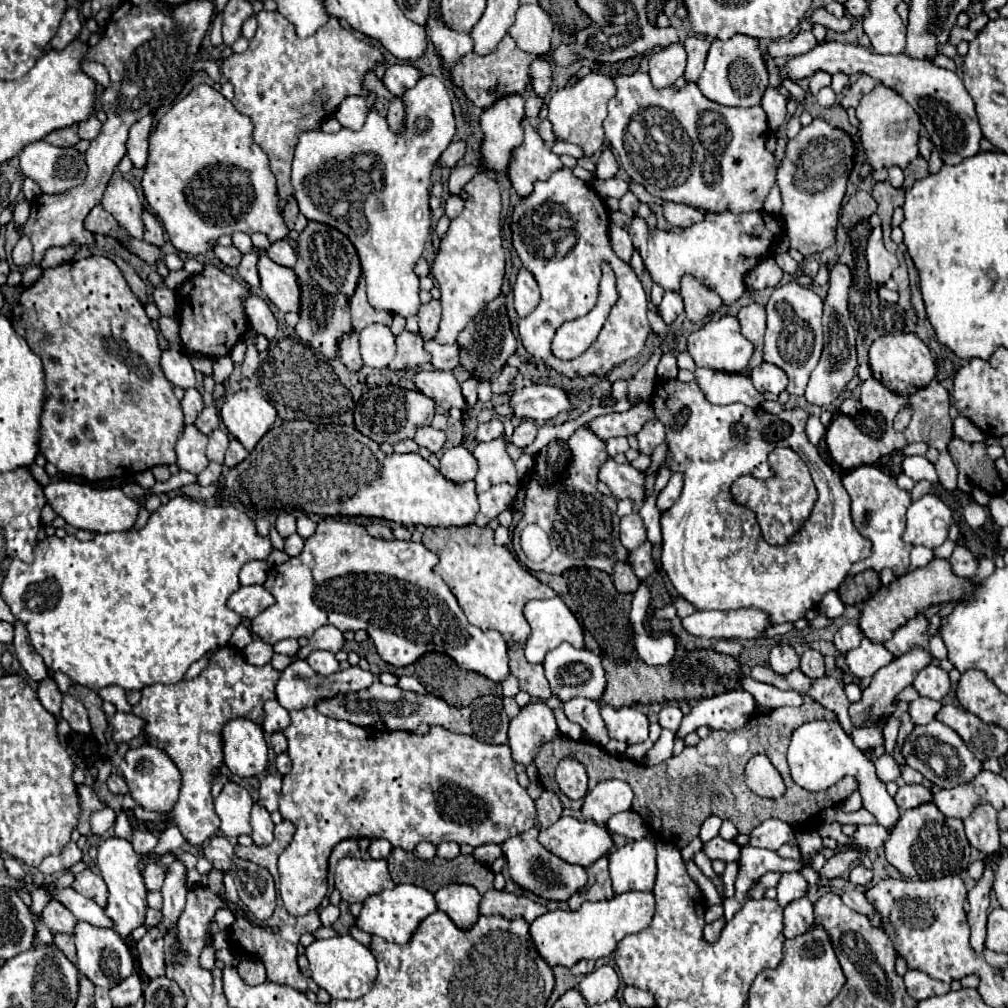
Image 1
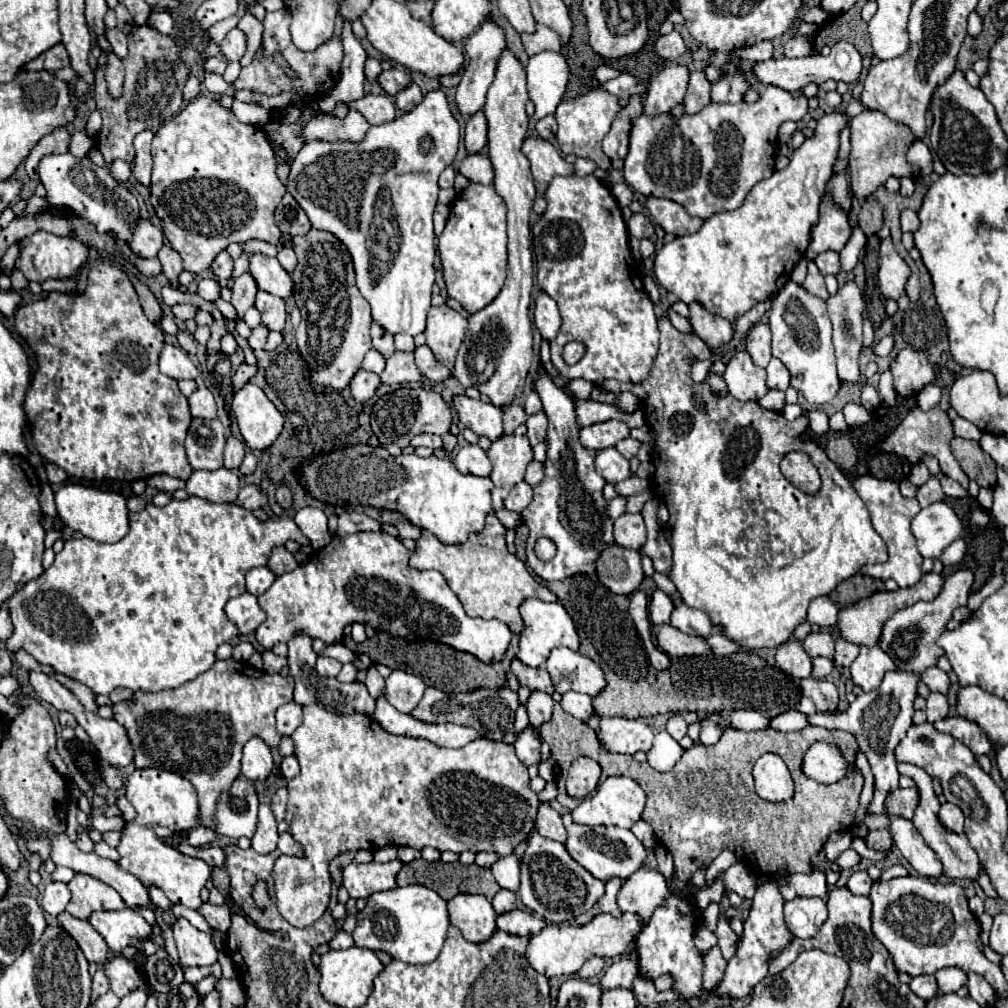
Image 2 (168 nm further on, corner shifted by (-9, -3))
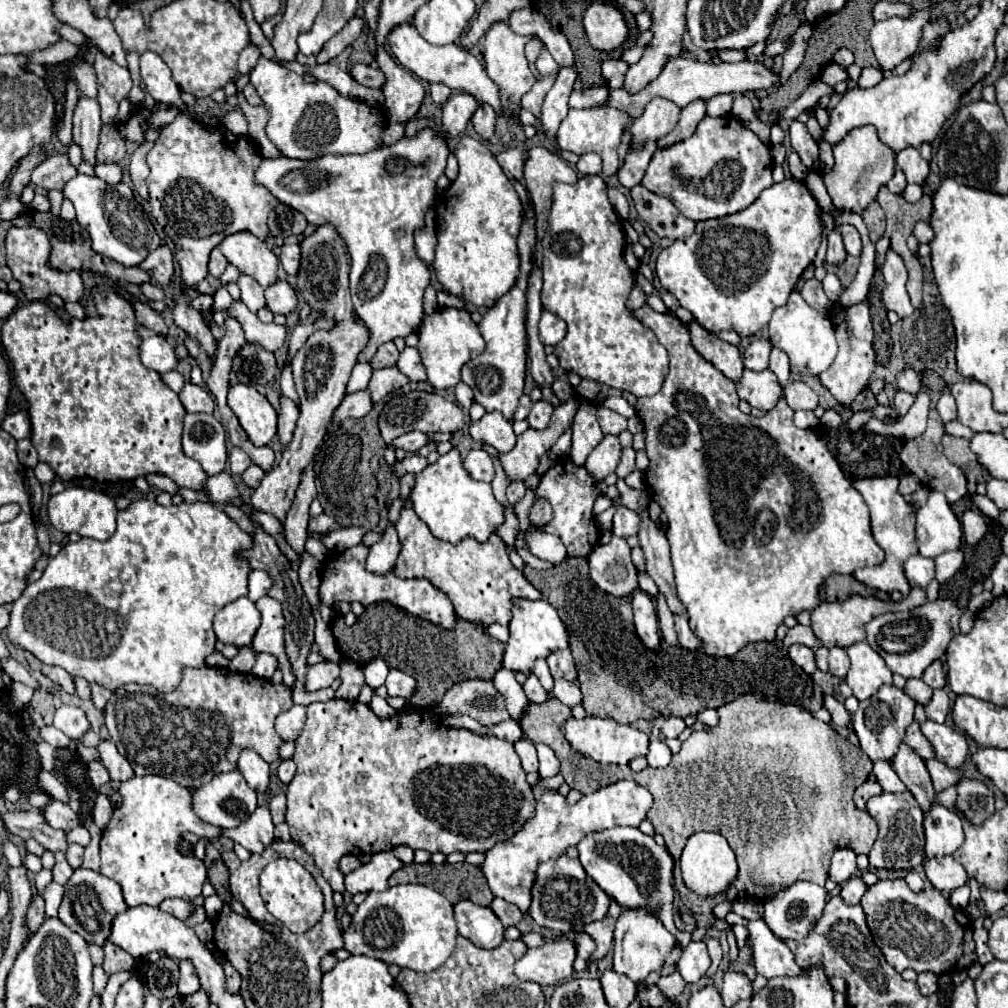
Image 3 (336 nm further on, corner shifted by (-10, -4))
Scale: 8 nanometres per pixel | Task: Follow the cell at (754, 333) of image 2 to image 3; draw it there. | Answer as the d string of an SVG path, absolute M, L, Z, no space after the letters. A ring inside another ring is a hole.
M755 338L743 354L743 364L749 370L765 370L769 366L769 354L771 342L767 338Z

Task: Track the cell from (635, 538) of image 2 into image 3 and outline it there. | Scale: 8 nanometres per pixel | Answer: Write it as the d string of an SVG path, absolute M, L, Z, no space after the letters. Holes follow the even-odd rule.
M619 506L613 518L613 536L621 536L621 538L637 536L639 528L641 528L641 518L633 510Z

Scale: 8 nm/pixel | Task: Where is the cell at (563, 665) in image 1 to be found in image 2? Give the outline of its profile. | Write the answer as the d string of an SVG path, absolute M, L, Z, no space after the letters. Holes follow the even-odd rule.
M566 647L554 649L546 661L546 667L558 693L578 691L594 697L606 685L604 673L596 663L592 663L592 659Z

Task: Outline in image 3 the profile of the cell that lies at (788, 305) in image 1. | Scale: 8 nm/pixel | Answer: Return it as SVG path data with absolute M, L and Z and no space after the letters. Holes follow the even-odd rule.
M793 290L789 302L781 308L775 308L769 320L769 340L775 348L781 348L791 360L793 374L805 374L817 378L837 356L837 340L833 336L833 322L829 314L813 310L801 296L799 290Z

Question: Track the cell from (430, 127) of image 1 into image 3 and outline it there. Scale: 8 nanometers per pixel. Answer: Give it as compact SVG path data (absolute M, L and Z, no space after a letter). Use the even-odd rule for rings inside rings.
M429 126L417 130L417 136L403 136L395 144L381 144L367 154L325 154L315 160L293 160L285 156L265 158L255 172L255 182L267 186L279 202L299 210L313 226L335 226L337 234L345 240L351 256L351 298L357 316L365 322L371 334L359 362L369 362L377 346L395 340L397 336L407 338L423 322L423 292L429 286L431 270L417 256L415 232L425 228L425 214L435 200L435 182L445 172L449 152L447 140Z

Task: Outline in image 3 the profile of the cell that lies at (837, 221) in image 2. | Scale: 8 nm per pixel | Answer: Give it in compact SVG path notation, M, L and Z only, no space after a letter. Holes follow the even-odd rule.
M837 224L835 230L841 232L847 254L851 254L851 256L859 256L859 254L861 254L861 238L859 238L857 228L851 226L851 224Z

